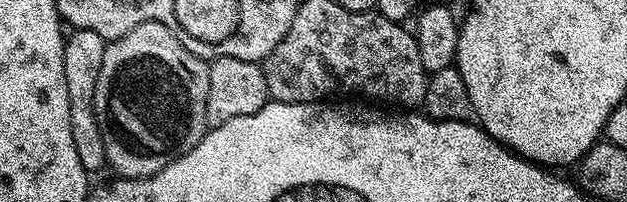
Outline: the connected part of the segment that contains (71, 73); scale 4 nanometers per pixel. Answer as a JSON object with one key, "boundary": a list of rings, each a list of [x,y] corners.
{"boundary":[[[74,30],[65,39],[64,80],[68,80],[68,116],[72,116],[72,141],[76,143],[76,156],[87,172],[106,170],[108,163],[104,152],[104,136],[96,112],[96,80],[100,80],[100,64],[104,64],[107,39],[96,32]]]}

